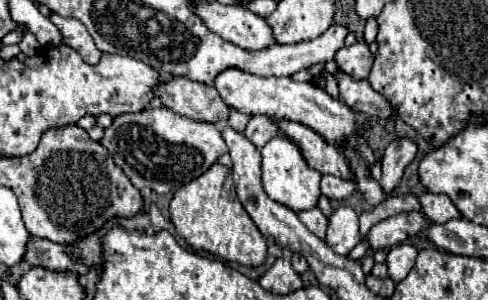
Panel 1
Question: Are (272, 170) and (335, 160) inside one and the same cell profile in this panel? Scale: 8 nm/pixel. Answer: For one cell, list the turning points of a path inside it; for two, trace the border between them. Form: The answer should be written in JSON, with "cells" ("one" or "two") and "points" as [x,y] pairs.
{"cells":"two","points":[[281,133],[292,139],[299,146],[307,165],[322,174]]}

